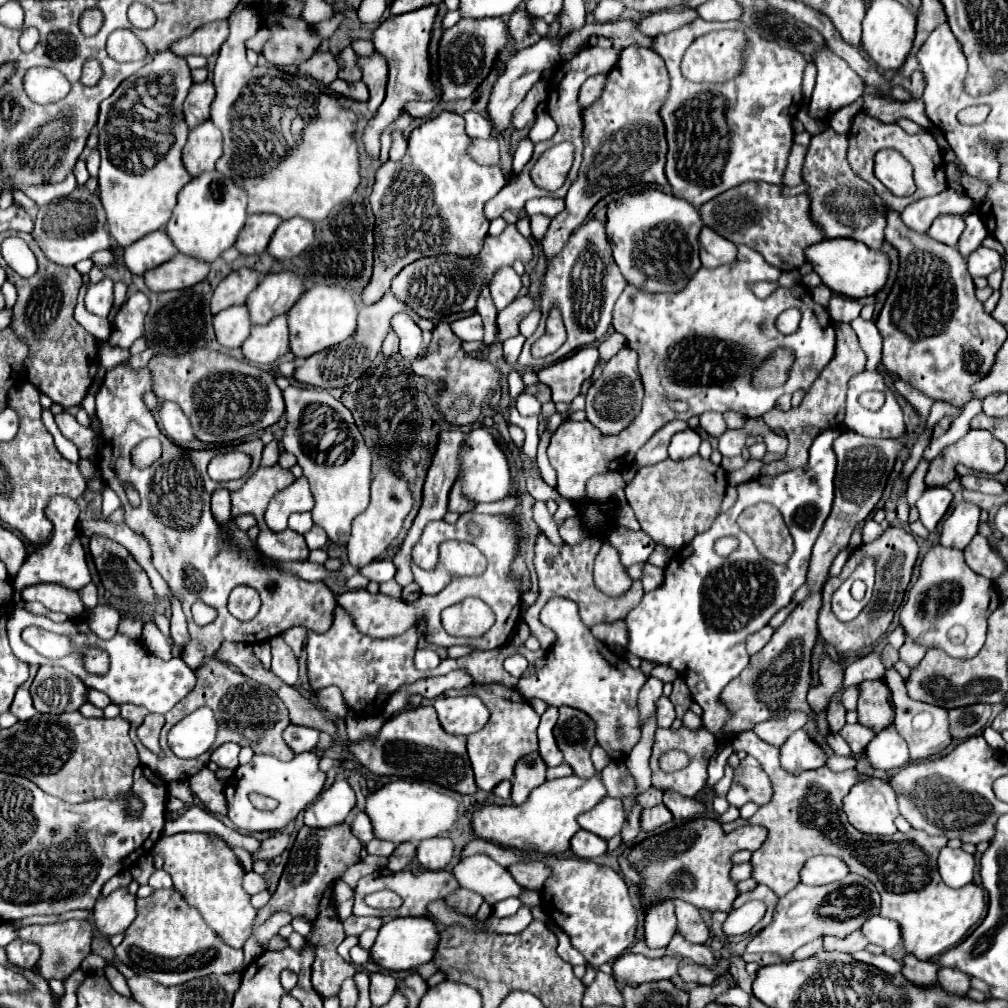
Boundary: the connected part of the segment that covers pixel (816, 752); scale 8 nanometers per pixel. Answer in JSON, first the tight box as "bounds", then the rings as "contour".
{"bounds":[780,730,826,774],"contour":[[[804,730],[794,732],[784,746],[780,746],[780,764],[784,770],[796,774],[808,768],[820,768],[826,762],[826,754],[818,748]]]}

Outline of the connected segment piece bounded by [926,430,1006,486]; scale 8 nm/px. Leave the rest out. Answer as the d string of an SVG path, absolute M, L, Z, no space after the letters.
M970 430L966 436L962 436L958 442L946 446L932 462L926 474L926 486L946 486L948 482L952 482L958 474L956 474L956 466L964 464L968 468L974 468L978 472L986 472L986 474L996 474L1004 468L1006 464L1006 454L1004 454L1004 444L1000 440L996 440L990 432L986 430Z

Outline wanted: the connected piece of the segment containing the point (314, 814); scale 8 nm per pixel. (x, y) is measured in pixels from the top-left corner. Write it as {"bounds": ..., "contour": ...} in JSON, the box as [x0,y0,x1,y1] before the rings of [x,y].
{"bounds":[304,778,356,828],"contour":[[[338,778],[328,790],[320,794],[318,802],[312,802],[306,808],[304,822],[310,828],[330,828],[342,824],[354,806],[356,806],[354,790],[346,780]]]}

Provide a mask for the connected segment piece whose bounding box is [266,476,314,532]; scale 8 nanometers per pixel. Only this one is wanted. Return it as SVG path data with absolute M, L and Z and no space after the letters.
M302 476L270 500L266 508L266 524L270 530L282 532L288 528L290 514L311 511L312 506L314 506L314 498L308 488L308 480Z

